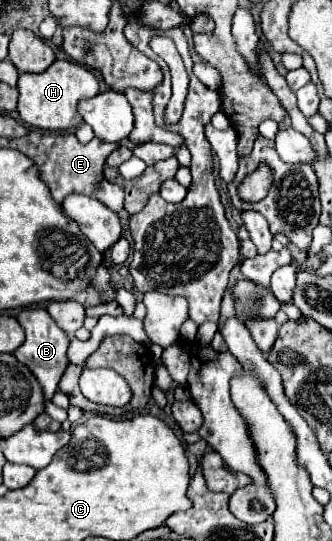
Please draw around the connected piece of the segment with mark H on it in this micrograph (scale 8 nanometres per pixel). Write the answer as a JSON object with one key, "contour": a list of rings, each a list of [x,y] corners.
{"contour":[[[55,60],[49,66],[49,70],[41,72],[41,74],[21,74],[17,90],[19,90],[17,110],[19,110],[21,120],[27,126],[57,132],[57,130],[77,128],[83,122],[83,118],[77,112],[77,102],[97,96],[99,94],[99,80],[89,68],[85,68],[77,62]]]}

